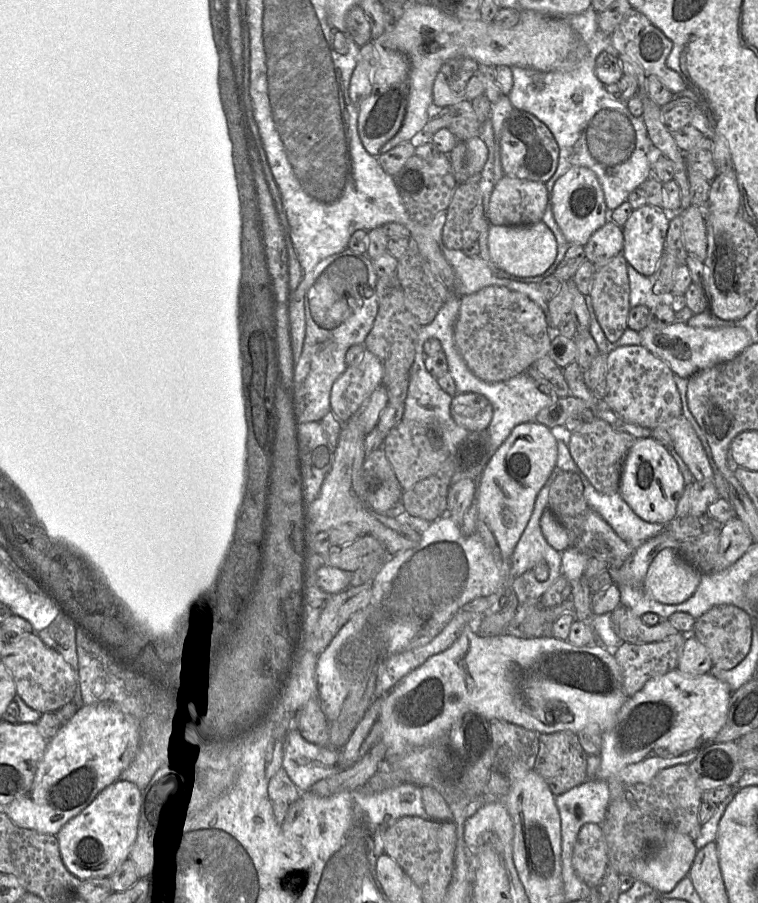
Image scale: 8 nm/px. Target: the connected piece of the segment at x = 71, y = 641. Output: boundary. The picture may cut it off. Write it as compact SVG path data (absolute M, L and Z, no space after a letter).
M60 610L53 622L36 634L46 646L59 653L72 669L76 671L77 687L72 701L80 708L85 703L83 702L78 684L76 626L76 623Z

